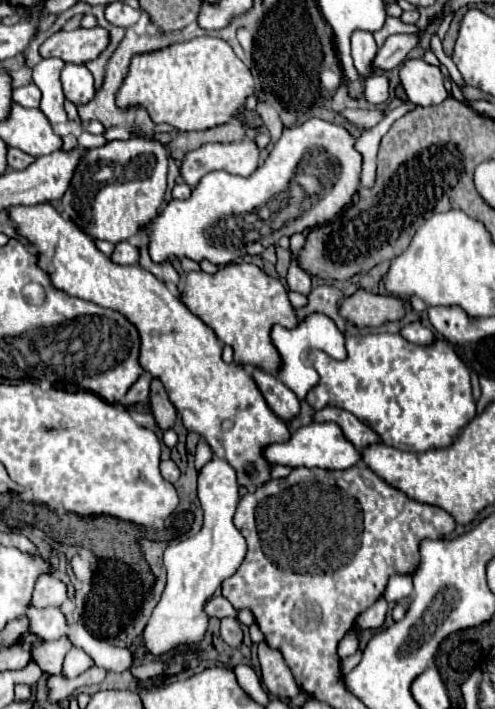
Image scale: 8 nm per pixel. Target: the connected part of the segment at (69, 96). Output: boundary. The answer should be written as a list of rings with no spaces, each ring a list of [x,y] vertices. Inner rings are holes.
[[[66,64],[62,70],[62,88],[66,100],[78,104],[88,104],[94,98],[94,78],[86,66]]]

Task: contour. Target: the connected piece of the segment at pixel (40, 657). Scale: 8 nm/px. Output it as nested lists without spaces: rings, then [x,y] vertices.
[[[54,640],[54,642],[44,642],[38,648],[32,650],[34,662],[48,674],[60,674],[62,670],[62,660],[66,652],[72,648],[68,640]]]

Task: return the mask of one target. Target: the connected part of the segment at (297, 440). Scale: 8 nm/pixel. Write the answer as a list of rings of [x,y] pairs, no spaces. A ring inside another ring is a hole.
[[[312,422],[308,426],[300,426],[288,442],[270,444],[264,448],[262,456],[270,466],[306,466],[306,468],[326,468],[326,470],[346,470],[360,460],[360,452],[342,436],[342,430],[334,422]]]

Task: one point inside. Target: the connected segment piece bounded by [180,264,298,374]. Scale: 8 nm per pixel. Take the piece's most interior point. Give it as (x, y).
(239, 302)

